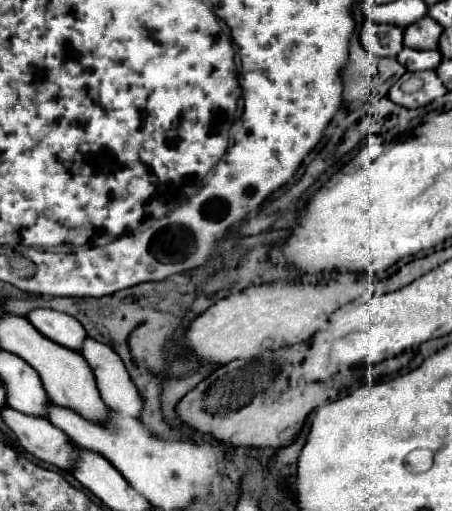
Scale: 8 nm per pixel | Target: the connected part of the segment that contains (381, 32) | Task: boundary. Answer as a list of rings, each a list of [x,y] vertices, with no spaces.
[[[367,20],[367,24],[361,30],[361,42],[365,50],[373,56],[395,58],[403,48],[403,34],[405,32],[399,26],[385,26]]]

